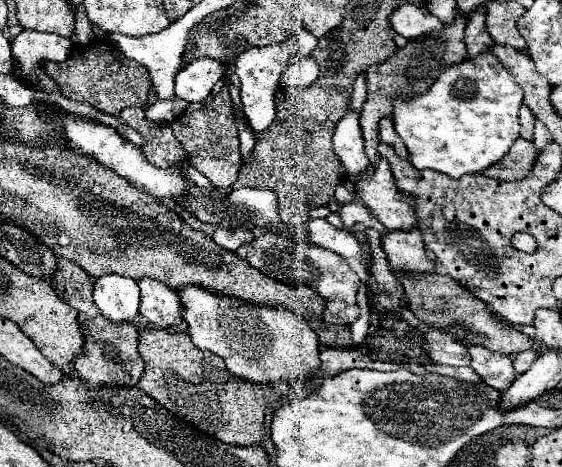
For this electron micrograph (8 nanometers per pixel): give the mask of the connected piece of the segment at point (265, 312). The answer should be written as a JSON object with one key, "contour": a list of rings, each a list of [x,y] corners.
{"contour":[[[194,285],[181,287],[177,295],[185,307],[185,321],[189,325],[189,335],[195,347],[219,355],[235,377],[259,385],[275,385],[281,381],[305,383],[307,377],[311,377],[311,371],[321,367],[319,337],[299,315],[283,311],[281,307],[251,307],[249,303],[243,303],[239,299],[217,295]]]}

